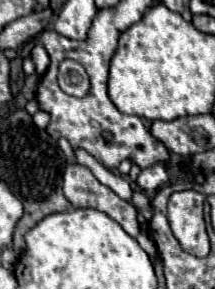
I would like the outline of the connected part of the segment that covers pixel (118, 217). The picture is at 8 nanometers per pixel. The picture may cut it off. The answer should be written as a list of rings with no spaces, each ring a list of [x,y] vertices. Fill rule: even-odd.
[[[67,166],[63,174],[63,192],[73,208],[93,208],[113,218],[129,236],[139,234],[137,208],[121,200],[111,188],[103,186],[85,166]]]

